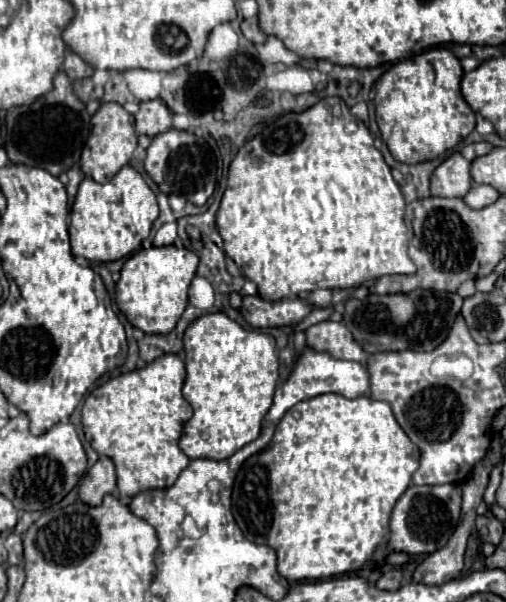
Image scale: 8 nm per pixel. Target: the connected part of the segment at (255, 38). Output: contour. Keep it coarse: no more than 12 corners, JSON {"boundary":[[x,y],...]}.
{"boundary":[[257,17],[245,19],[241,31],[251,43],[265,43]]}

